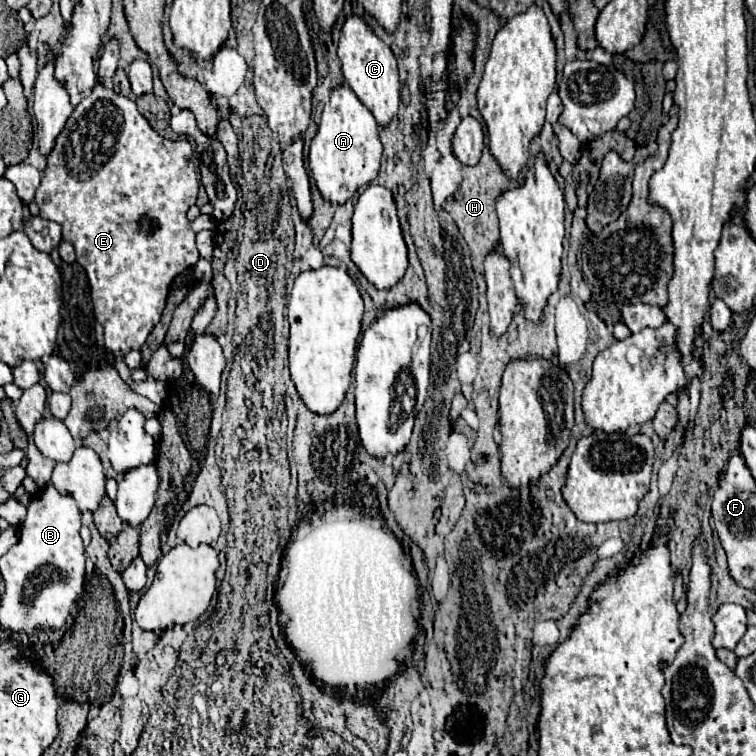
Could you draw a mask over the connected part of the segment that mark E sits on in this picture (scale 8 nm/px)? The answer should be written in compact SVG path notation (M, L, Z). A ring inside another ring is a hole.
M97 84L93 88L93 92L81 100L81 104L73 110L73 114L69 116L61 136L57 136L57 144L53 148L53 152L49 154L49 160L47 160L47 168L43 172L43 178L41 178L41 186L35 194L35 202L39 206L39 216L45 218L45 220L53 220L57 224L61 224L61 230L63 230L63 240L71 242L75 252L77 252L77 262L85 268L87 272L87 278L89 278L89 286L91 286L91 300L93 300L93 310L95 310L95 318L97 322L105 328L105 348L111 350L115 354L115 360L117 360L117 372L119 376L135 390L139 392L141 396L147 396L151 400L159 400L157 392L155 390L147 390L145 382L143 384L135 384L131 380L131 370L123 364L121 360L121 352L133 348L133 350L139 350L147 336L151 334L151 330L157 326L159 318L161 318L161 312L165 308L165 300L167 300L167 294L169 294L169 286L173 282L173 278L181 272L185 272L187 268L195 266L197 260L199 260L199 250L197 250L197 244L195 244L195 232L191 228L191 224L187 222L187 210L189 206L195 204L197 200L197 192L199 192L199 174L197 174L197 166L193 162L193 148L187 140L167 140L163 136L159 136L151 126L149 122L139 114L137 110L137 104L135 100L131 98L125 98L121 94L115 94L113 90L107 90L105 86Z

